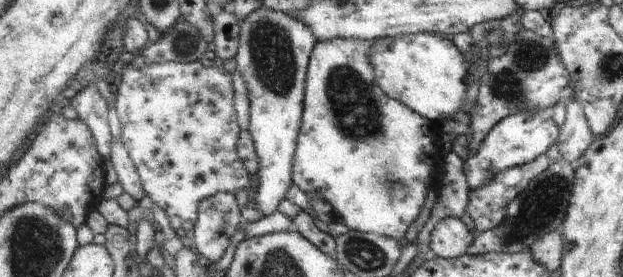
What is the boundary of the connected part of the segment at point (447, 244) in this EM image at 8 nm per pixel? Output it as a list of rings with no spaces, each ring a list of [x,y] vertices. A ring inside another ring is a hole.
[[[445,217],[440,220],[430,236],[429,248],[435,256],[445,259],[456,259],[465,256],[471,250],[472,243],[476,241],[477,234],[470,233],[470,229],[456,217]]]

